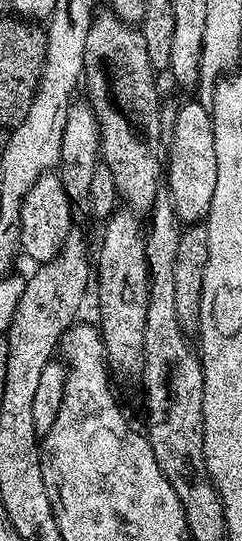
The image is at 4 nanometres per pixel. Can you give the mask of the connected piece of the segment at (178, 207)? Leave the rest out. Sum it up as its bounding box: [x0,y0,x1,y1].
[167,98,217,224]

